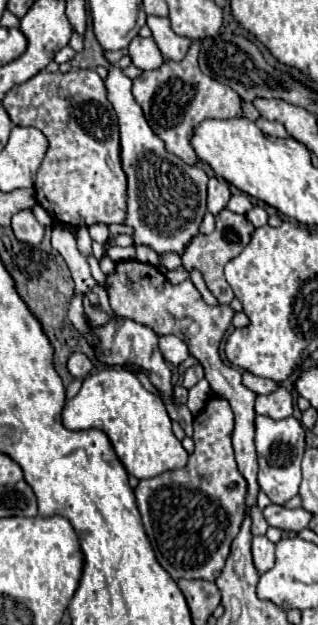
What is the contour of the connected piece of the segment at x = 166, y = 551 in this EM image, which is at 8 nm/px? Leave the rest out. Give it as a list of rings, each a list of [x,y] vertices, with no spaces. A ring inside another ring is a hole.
[[[211,398],[205,406],[205,410],[195,418],[193,422],[195,434],[195,452],[189,456],[189,462],[185,468],[163,472],[157,478],[151,480],[139,480],[139,486],[135,488],[137,506],[143,516],[145,532],[155,548],[159,564],[169,572],[173,580],[215,580],[221,574],[221,568],[225,566],[225,560],[229,556],[229,548],[233,538],[237,536],[241,522],[245,518],[245,496],[247,496],[247,480],[241,476],[235,456],[231,435],[234,428],[234,414],[227,400],[223,398]],[[227,484],[237,484],[235,490],[229,490]]]

